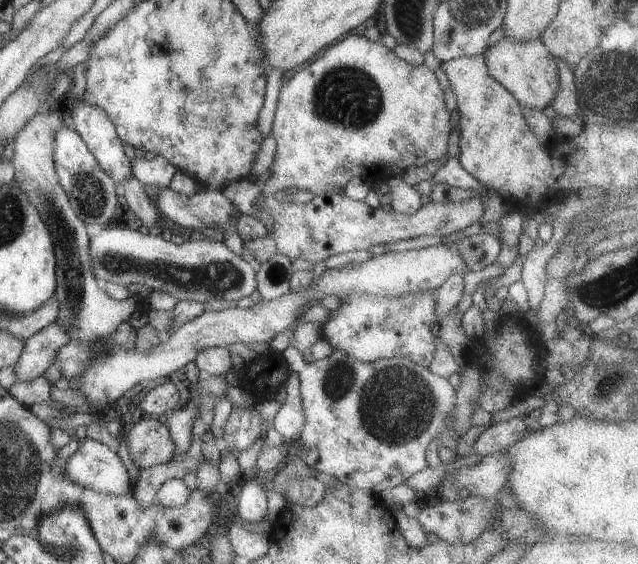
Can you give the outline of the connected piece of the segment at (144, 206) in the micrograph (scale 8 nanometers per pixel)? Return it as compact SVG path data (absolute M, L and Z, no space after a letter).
M129 176L124 180L120 181L119 191L124 196L129 209L140 219L143 226L154 225L159 213L152 200L144 193L142 185L134 176Z

